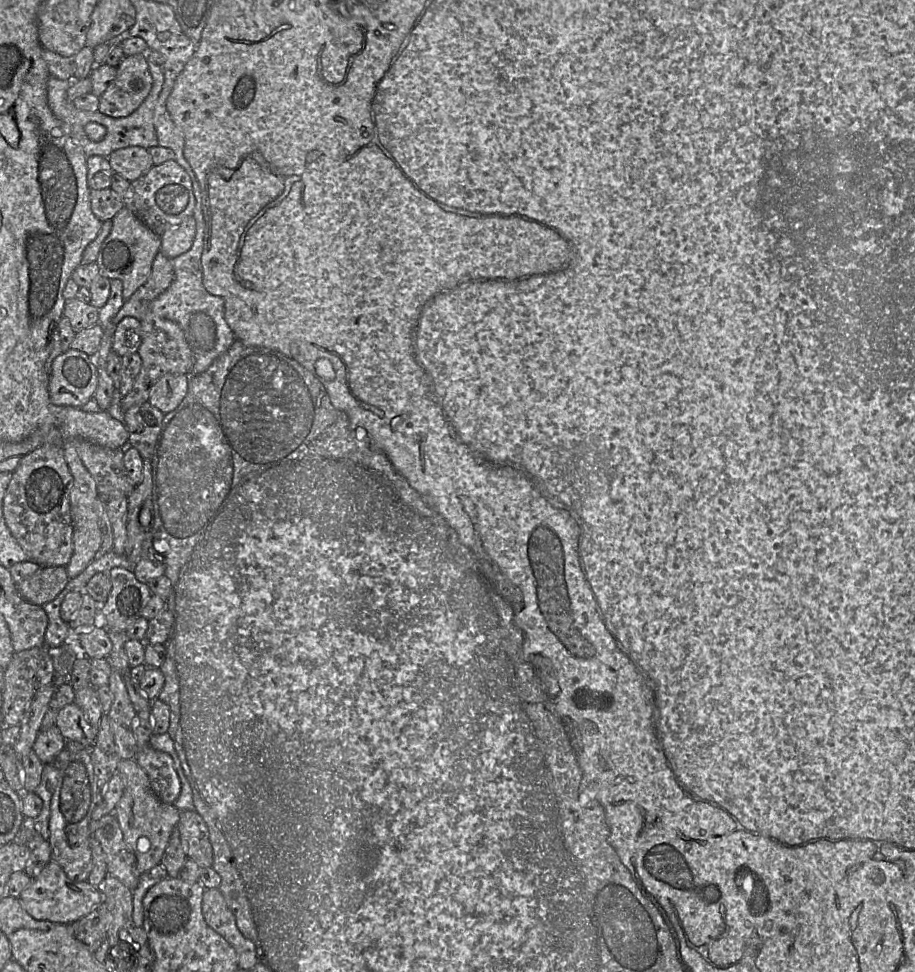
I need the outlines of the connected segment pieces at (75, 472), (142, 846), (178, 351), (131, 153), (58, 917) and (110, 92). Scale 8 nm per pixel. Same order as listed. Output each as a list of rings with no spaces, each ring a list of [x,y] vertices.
[[[66,440],[64,455],[67,465],[73,477],[73,486],[70,493],[71,517],[74,526],[74,552],[66,570],[70,579],[82,573],[87,566],[95,559],[96,553],[102,545],[102,532],[100,519],[104,510],[103,501],[98,493],[96,481],[83,464],[74,445]]]
[[[121,760],[117,767],[117,773],[123,779],[124,793],[114,813],[126,843],[135,853],[137,871],[142,875],[161,863],[173,830],[179,821],[180,810],[174,804],[166,803],[157,796],[146,771],[136,760]]]
[[[150,310],[141,319],[142,342],[137,352],[142,359],[142,367],[137,375],[132,390],[122,397],[122,408],[128,408],[149,402],[151,391],[156,383],[166,374],[192,373],[194,355],[182,328],[174,321],[160,318]]]
[[[138,146],[116,150],[107,158],[112,172],[129,182],[145,175],[154,165],[148,149]]]
[[[51,860],[18,898],[26,912],[36,920],[72,924],[103,902],[102,891],[88,881],[73,882],[57,862]]]
[[[138,53],[126,56],[117,67],[115,80],[99,97],[98,111],[113,118],[132,114],[152,88],[148,60]]]

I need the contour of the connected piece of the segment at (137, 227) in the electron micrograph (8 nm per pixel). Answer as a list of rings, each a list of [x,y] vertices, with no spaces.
[[[126,205],[113,217],[112,229],[103,241],[96,263],[100,274],[123,283],[126,301],[143,286],[152,272],[153,261],[161,249],[161,236],[148,228]]]

